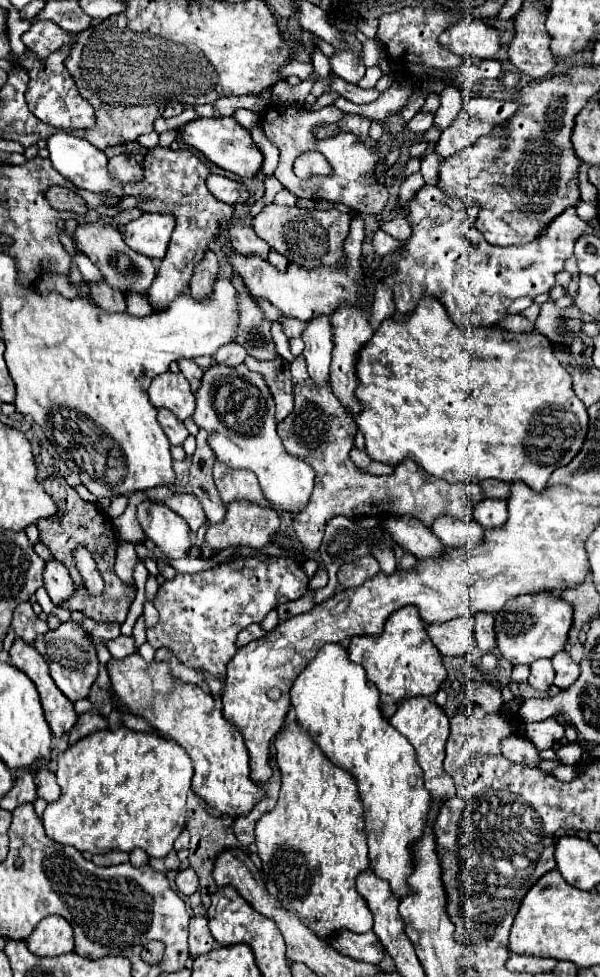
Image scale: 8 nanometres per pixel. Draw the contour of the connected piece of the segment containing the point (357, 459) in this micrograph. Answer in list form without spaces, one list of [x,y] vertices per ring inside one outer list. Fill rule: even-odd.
[[[357,448],[351,450],[351,460],[353,460],[353,464],[355,464],[359,470],[369,472],[369,474],[391,474],[391,472],[393,472],[393,466],[391,466],[391,464],[381,464],[381,462],[377,462],[377,460],[373,460],[367,452],[357,450]]]

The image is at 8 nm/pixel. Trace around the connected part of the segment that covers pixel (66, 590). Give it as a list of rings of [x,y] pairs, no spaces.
[[[55,558],[45,562],[43,580],[45,580],[45,588],[47,588],[47,592],[49,592],[49,596],[51,596],[51,600],[55,604],[61,604],[67,598],[71,598],[71,594],[73,594],[73,580],[71,580],[67,568],[61,566],[61,562],[57,562]]]

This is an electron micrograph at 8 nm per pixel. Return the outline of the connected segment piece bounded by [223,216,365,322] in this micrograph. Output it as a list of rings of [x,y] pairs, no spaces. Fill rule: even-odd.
[[[359,216],[351,222],[351,232],[343,244],[343,266],[317,266],[317,268],[303,268],[299,264],[289,264],[285,270],[277,270],[269,260],[261,258],[259,254],[243,256],[233,250],[231,244],[223,244],[227,262],[235,272],[239,272],[247,284],[247,290],[253,298],[265,298],[269,300],[277,310],[281,310],[283,316],[299,318],[307,322],[309,318],[315,318],[319,314],[331,314],[335,308],[339,308],[343,302],[353,304],[359,292],[359,278],[361,276],[361,242],[363,242],[363,220]]]

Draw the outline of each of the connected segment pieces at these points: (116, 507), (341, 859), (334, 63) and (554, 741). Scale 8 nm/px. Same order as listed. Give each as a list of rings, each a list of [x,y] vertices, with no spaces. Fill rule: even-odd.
[[[125,495],[114,497],[111,501],[108,516],[111,519],[119,517],[125,511],[128,504],[128,497]]]
[[[299,722],[283,726],[275,738],[275,760],[281,770],[281,792],[277,806],[263,814],[255,826],[257,854],[263,862],[263,878],[271,896],[275,896],[287,910],[295,912],[303,924],[307,924],[317,936],[327,938],[339,928],[351,932],[369,932],[373,916],[365,906],[365,898],[355,888],[359,872],[367,870],[367,834],[365,834],[365,810],[353,774],[333,766],[329,758],[321,754],[321,748],[309,738],[309,732]]]
[[[347,34],[345,36],[349,38],[349,44],[351,44],[351,50],[341,50],[337,52],[333,58],[331,58],[331,70],[343,78],[345,82],[351,82],[351,84],[359,84],[359,80],[363,78],[365,74],[365,64],[361,62],[359,58],[359,50],[361,50],[361,42],[353,36],[353,34]]]
[[[555,718],[529,722],[525,724],[525,736],[537,746],[537,750],[559,748],[559,742],[563,738],[563,726]]]

